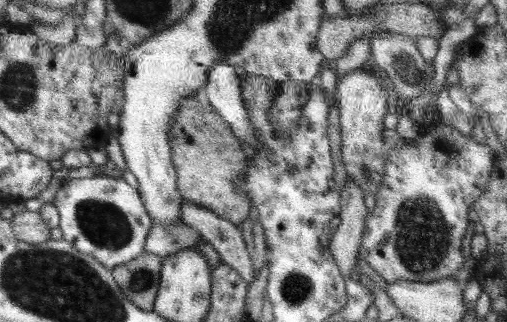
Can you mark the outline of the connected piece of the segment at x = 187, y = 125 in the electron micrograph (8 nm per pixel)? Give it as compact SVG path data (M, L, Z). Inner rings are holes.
M196 94L196 97L191 97L188 95L180 105L180 108L177 110L177 112L173 117L173 123L170 124L170 132L169 132L169 143L170 143L170 150L172 153L172 162L175 168L175 173L177 176L177 189L178 192L181 194L181 198L183 200L188 200L194 204L197 204L198 206L201 206L202 208L211 210L212 212L215 212L218 216L221 216L222 218L225 218L226 220L229 220L230 222L233 222L235 225L237 225L240 222L243 222L248 217L248 212L250 212L251 204L249 203L249 198L247 197L247 194L243 192L243 190L239 190L235 184L233 184L234 179L243 179L247 174L245 174L245 170L247 169L247 160L248 157L244 154L244 151L242 151L240 143L238 143L237 136L232 132L231 126L223 119L220 118L220 115L211 107L210 104L202 105L200 101L200 95Z

